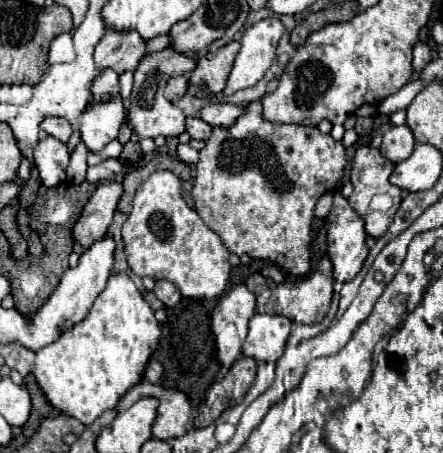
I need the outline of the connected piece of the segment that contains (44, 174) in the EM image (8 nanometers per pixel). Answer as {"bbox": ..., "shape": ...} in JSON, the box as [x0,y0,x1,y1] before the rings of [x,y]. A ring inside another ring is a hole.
{"bbox":[35,137,69,187],"shape":[[[45,137],[35,147],[35,167],[45,187],[57,187],[65,181],[65,169],[69,163],[69,151],[65,143],[55,137]]]}

